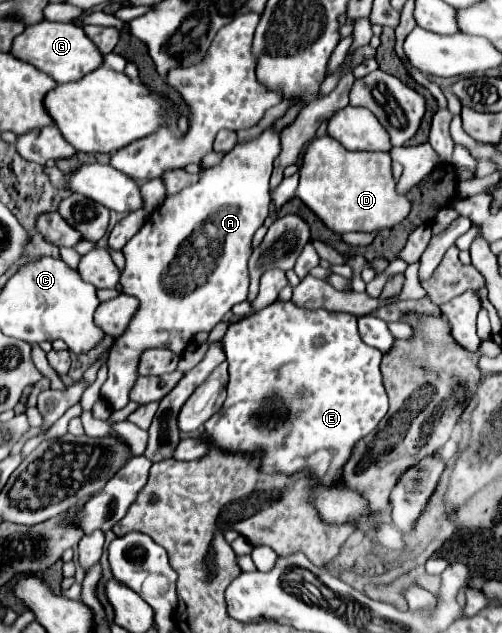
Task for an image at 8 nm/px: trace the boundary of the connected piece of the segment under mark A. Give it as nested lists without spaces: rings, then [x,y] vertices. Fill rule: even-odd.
[[[267,128],[259,138],[235,146],[225,158],[211,168],[201,172],[197,184],[183,188],[181,192],[167,196],[163,206],[159,206],[145,226],[123,246],[125,270],[121,272],[123,292],[139,300],[139,308],[127,326],[127,330],[115,340],[111,348],[107,366],[109,378],[101,388],[101,398],[111,404],[113,410],[121,410],[129,402],[131,384],[137,380],[135,366],[143,350],[161,346],[171,348],[173,354],[181,354],[197,332],[211,332],[231,308],[247,300],[249,292],[249,272],[247,260],[251,256],[251,238],[255,230],[265,222],[269,214],[269,176],[273,170],[273,160],[279,156],[279,132]]]

